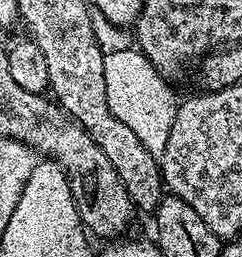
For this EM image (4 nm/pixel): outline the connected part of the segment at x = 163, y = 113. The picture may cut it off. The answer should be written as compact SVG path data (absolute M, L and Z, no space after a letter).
M111 51L104 54L105 94L111 115L133 129L141 144L153 156L162 156L169 129L173 129L177 98L166 78L143 56L142 51Z

